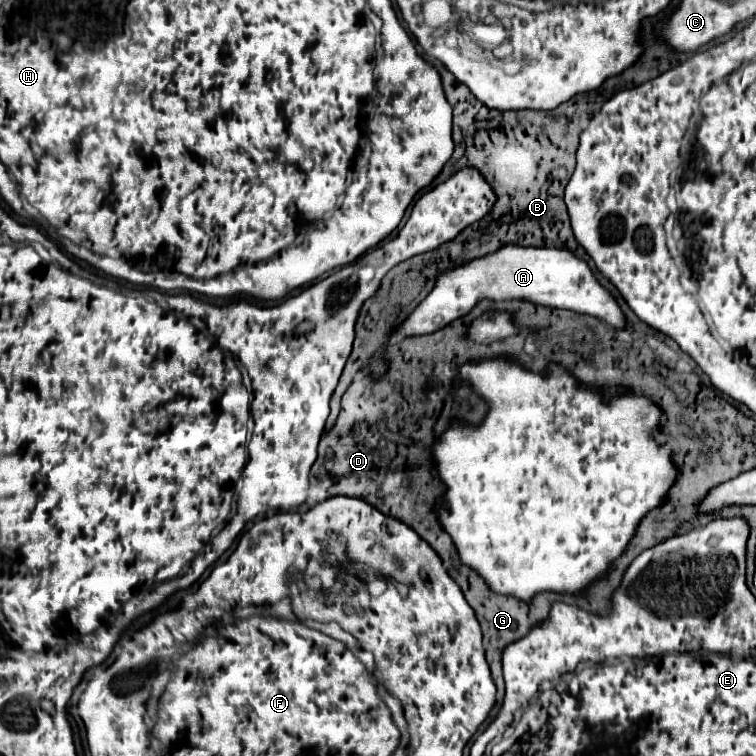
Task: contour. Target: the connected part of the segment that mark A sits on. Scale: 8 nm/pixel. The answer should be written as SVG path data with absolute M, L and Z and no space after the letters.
M505 245L497 253L473 259L461 267L445 271L437 277L433 291L419 303L419 307L407 317L399 327L401 335L423 335L433 333L447 323L467 315L473 307L483 301L531 301L533 305L571 309L577 313L587 313L597 319L607 321L615 329L623 329L625 317L617 301L597 283L587 263L577 259L571 251L565 249L547 249L547 247L519 247Z

